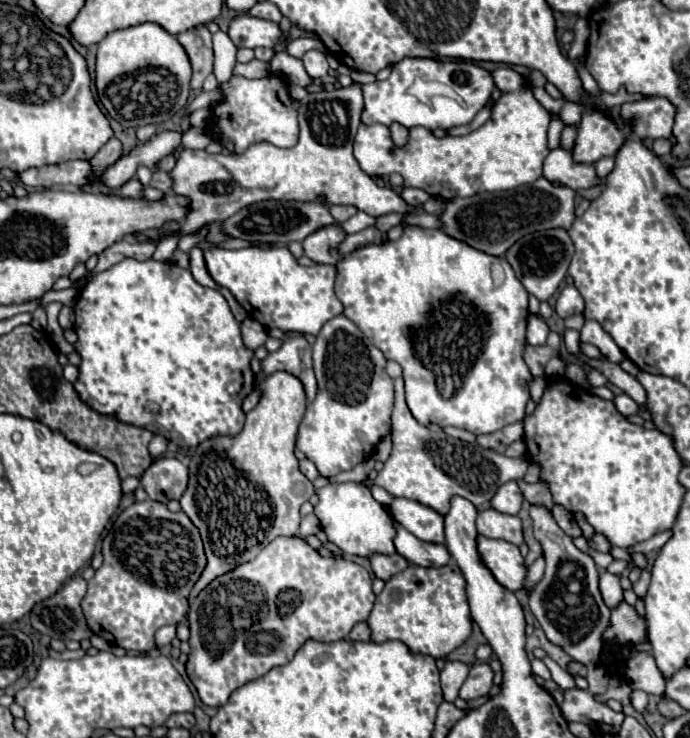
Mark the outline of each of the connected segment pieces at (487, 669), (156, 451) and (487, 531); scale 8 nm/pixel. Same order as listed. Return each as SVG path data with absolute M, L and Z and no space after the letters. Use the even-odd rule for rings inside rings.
M476 663L472 665L468 679L464 681L462 689L460 689L460 697L470 701L482 695L488 695L488 691L492 689L492 681L494 681L494 671L488 663Z
M156 435L156 437L150 441L150 447L148 447L148 451L150 451L152 459L156 459L156 457L160 457L160 455L166 451L166 447L168 447L168 441L166 441L164 437Z
M486 509L478 513L476 529L482 537L502 539L514 545L522 545L522 521L516 515L504 515L494 509Z

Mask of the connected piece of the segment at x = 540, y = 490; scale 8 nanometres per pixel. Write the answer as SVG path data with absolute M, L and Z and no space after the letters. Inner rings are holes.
M518 481L518 483L520 483L524 497L528 499L528 503L544 503L544 507L548 507L548 511L552 511L554 501L552 501L552 495L550 495L546 483L534 483L534 485L528 485L524 481Z

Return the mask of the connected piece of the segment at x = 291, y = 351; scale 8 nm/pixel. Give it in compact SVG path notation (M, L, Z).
M304 337L284 339L282 347L262 361L262 369L264 373L288 371L290 375L296 375L304 385L308 401L314 401L318 387L312 369L312 347Z

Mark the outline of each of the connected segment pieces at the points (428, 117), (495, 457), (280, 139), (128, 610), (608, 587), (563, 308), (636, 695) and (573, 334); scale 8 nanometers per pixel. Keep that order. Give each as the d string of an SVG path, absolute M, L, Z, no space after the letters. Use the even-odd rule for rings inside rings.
M406 57L402 59L400 63L396 63L392 67L392 73L388 79L384 81L374 81L374 83L368 83L368 85L362 85L362 93L364 93L364 111L362 111L362 123L364 125L372 125L372 123L382 123L386 127L390 127L392 123L400 123L404 125L406 129L412 129L412 127L426 127L430 131L434 129L450 129L450 127L456 127L456 125L468 125L470 123L470 117L474 119L476 113L486 105L486 101L492 97L492 91L494 91L494 79L492 79L492 73L486 71L484 67L478 67L476 63L472 61L440 61L440 59L416 59L416 57ZM415 96L420 102L430 103L430 105L438 105L442 103L442 97L446 99L452 99L456 103L460 103L458 107L454 109L446 109L444 113L442 111L436 111L436 109L428 109L428 105L422 105L418 103Z
M394 379L394 411L392 411L392 453L384 469L374 479L374 485L384 487L388 493L404 499L418 501L432 507L442 517L448 513L454 495L468 499L474 507L492 501L496 491L508 483L524 479L528 463L512 459L476 443L466 443L444 433L434 433L422 427L406 405L404 381Z
M268 75L264 79L252 81L244 77L232 77L228 83L220 85L224 99L214 105L214 131L222 133L224 141L232 141L236 153L246 151L252 143L270 141L278 147L294 147L298 139L298 103L290 97L288 87L282 79Z
M146 499L142 503L132 503L116 517L112 529L102 541L102 555L104 555L104 563L96 571L96 575L88 581L88 593L82 601L82 611L88 619L88 627L96 635L104 637L112 645L118 645L126 651L156 649L154 633L162 625L170 625L186 619L188 593L192 591L194 583L198 581L206 565L206 555L202 549L198 529L182 511L170 513L166 505Z
M602 573L600 575L600 593L602 599L606 601L606 605L612 609L622 601L622 587L618 581L618 575L610 575L610 573Z
M566 285L566 287L560 291L560 295L558 295L556 313L564 319L564 317L582 313L582 311L584 311L584 299L580 297L578 289L576 289L574 285Z
M632 689L632 693L630 693L630 703L632 703L632 707L634 707L636 711L642 713L642 711L646 709L646 705L648 705L648 694L638 689Z
M568 329L568 331L564 333L564 343L566 343L566 349L568 349L570 353L574 353L574 355L580 355L580 351L578 351L580 333L578 333L576 329Z

